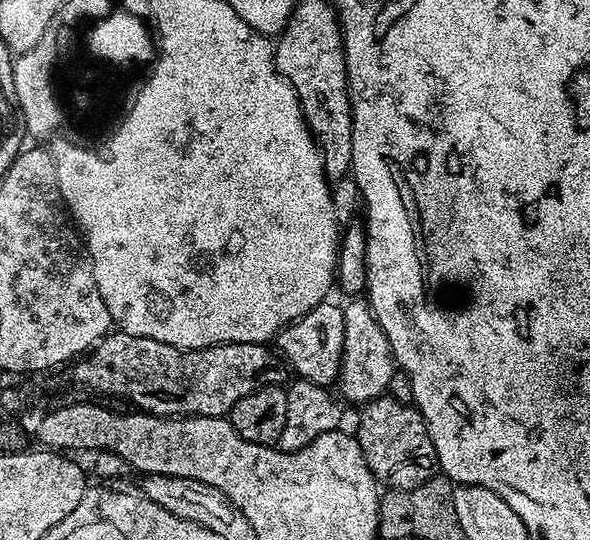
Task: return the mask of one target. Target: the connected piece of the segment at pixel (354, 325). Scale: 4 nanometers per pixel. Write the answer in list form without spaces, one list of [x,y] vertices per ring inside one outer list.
[[[352,298],[343,305],[344,325],[346,326],[346,338],[344,339],[344,353],[340,363],[340,376],[338,379],[339,395],[345,401],[363,406],[369,400],[376,400],[385,395],[388,383],[394,371],[392,359],[392,347],[382,330],[382,326],[376,321],[376,316],[368,304],[367,299]]]

